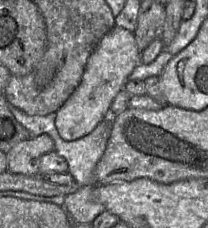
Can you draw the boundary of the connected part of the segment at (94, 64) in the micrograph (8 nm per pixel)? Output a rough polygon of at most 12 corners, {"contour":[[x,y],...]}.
{"contour":[[134,32],[100,39],[79,86],[56,111],[62,139],[107,117],[141,54]]}

